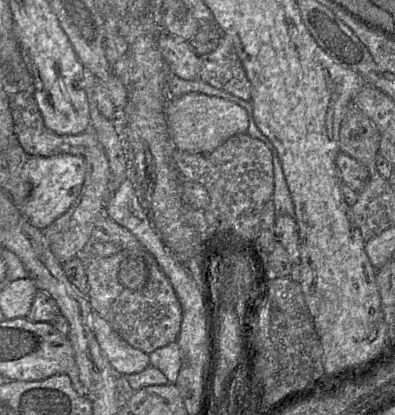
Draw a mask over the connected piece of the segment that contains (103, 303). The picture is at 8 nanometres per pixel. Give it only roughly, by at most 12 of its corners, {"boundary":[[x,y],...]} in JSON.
{"boundary":[[142,247],[77,253],[87,298],[147,354],[178,338],[182,307]]}

